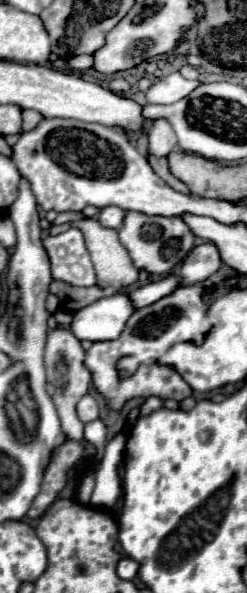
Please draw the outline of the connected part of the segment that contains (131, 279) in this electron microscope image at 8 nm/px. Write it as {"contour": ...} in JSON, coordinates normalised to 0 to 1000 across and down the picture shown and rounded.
{"contour":[[[324,369],[267,379],[211,379],[202,396],[235,396],[259,386],[316,383],[340,393],[348,417],[372,430],[372,444],[397,467],[397,484],[510,484],[559,474],[559,454],[543,450],[518,423],[478,406],[470,390],[413,383],[397,369]]]}

